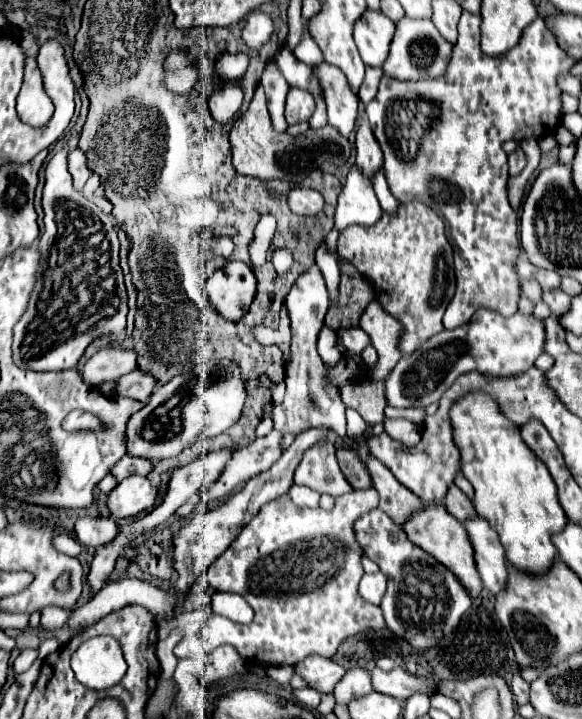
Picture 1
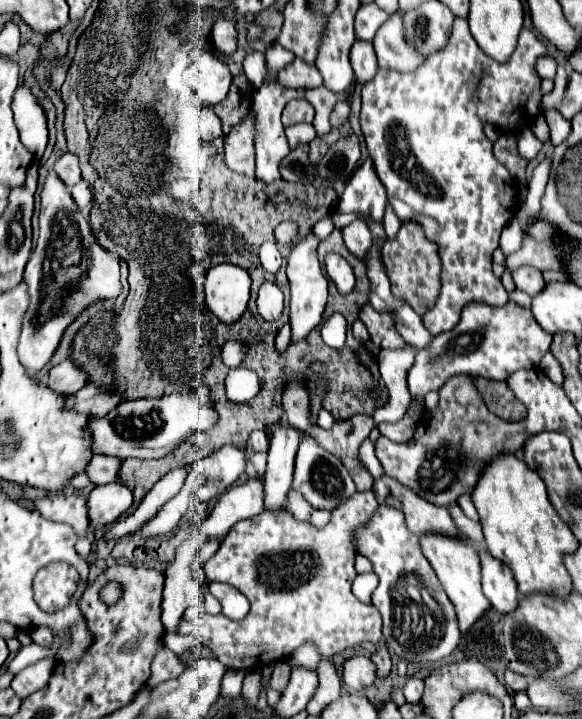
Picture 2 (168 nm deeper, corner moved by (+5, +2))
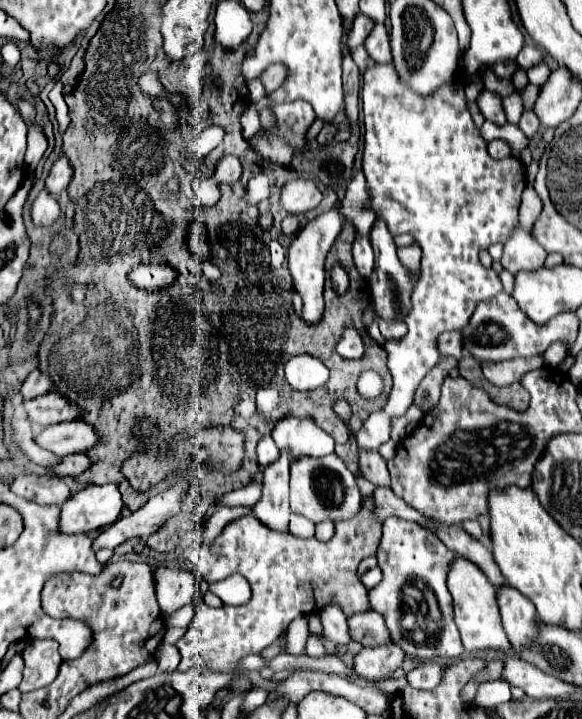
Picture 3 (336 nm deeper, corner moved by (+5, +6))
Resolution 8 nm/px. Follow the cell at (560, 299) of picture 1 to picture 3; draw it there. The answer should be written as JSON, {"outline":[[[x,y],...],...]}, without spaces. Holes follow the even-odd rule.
{"outline":[[[515,226],[505,242],[501,262],[505,270],[509,270],[511,274],[519,274],[537,272],[537,268],[543,268],[545,258],[547,252],[527,232],[523,232],[521,226]]]}

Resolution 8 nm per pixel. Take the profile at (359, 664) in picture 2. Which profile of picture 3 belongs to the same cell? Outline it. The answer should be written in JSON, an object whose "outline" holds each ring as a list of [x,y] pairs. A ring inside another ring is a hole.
{"outline":[[[389,516],[383,522],[383,538],[381,538],[381,544],[377,550],[377,560],[379,560],[379,568],[383,572],[383,580],[373,590],[369,590],[369,600],[371,600],[373,610],[383,614],[385,624],[391,632],[393,644],[389,644],[385,648],[363,648],[353,660],[353,672],[355,674],[369,678],[369,680],[387,680],[403,664],[405,654],[421,658],[421,660],[457,658],[459,654],[463,654],[463,644],[461,644],[457,626],[453,622],[451,596],[449,596],[449,590],[445,586],[447,564],[453,558],[455,558],[453,552],[449,548],[445,548],[445,544],[441,544],[427,528],[419,526],[417,522],[407,522],[407,520],[397,518],[397,516]]]}

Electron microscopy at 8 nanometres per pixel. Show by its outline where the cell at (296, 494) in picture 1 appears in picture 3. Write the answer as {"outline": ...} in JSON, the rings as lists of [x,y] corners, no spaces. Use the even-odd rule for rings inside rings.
{"outline":[[[291,514],[291,524],[289,524],[289,532],[295,532],[295,536],[305,536],[311,538],[315,534],[315,524],[311,520],[307,520],[305,516],[299,514]]]}

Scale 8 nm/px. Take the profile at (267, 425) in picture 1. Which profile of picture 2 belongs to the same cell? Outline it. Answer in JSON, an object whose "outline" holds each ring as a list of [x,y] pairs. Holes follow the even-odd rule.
{"outline":[[[255,430],[249,438],[249,448],[253,448],[253,452],[267,452],[267,446],[269,446],[267,434],[263,430]]]}

